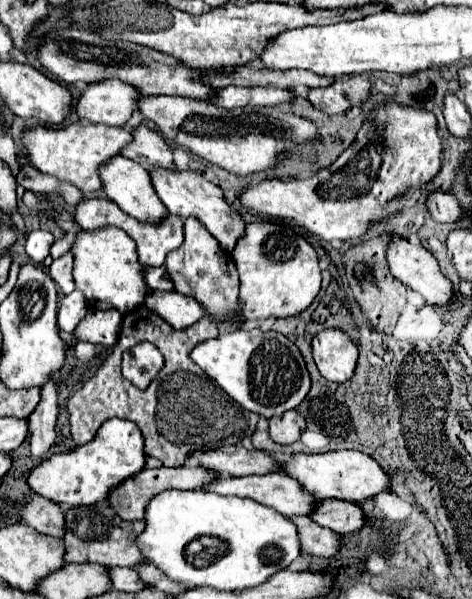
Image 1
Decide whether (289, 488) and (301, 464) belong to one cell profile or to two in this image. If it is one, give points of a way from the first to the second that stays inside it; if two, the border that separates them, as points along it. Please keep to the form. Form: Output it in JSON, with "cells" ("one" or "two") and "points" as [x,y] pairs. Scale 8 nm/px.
{"cells":"two","points":[[282,471],[286,475],[296,478],[304,486],[304,489],[307,489],[310,493],[315,494],[315,496],[319,500]]}

